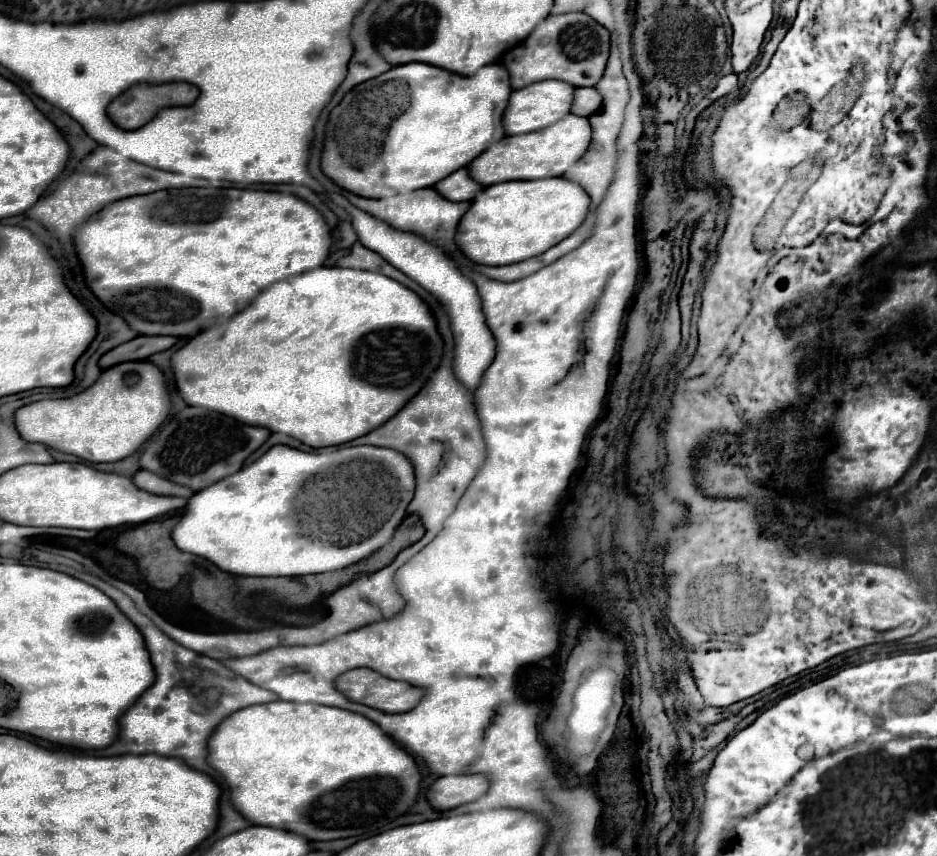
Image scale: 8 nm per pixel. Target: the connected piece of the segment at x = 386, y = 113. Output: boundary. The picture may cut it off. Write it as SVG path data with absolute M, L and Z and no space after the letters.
M409 63L409 65L397 65L391 67L387 73L369 79L357 87L353 87L343 99L341 103L331 111L329 121L325 125L325 141L323 141L323 151L321 151L321 171L341 189L347 189L351 193L357 193L361 197L393 197L397 193L407 193L413 189L423 189L423 187L433 187L437 181L441 181L443 177L447 177L449 173L467 167L477 155L481 155L489 145L501 141L505 137L503 125L501 125L501 117L507 105L511 93L511 85L509 85L509 73L505 67L501 65L485 65L481 67L473 77L461 77L457 73L449 73L445 69L437 69L433 65L427 63Z

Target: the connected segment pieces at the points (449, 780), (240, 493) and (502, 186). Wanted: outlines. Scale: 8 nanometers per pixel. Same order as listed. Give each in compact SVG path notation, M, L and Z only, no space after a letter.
M447 775L439 777L427 791L427 801L433 809L447 811L471 803L485 795L489 781L483 775Z
M275 445L249 467L193 493L181 521L173 527L171 539L181 551L205 557L219 569L247 577L301 577L337 571L369 557L393 537L411 497L407 493L403 497L391 495L391 489L415 489L409 459L393 449L359 445L327 453L305 453Z
M563 177L537 181L507 181L489 185L477 195L469 213L461 217L455 233L457 247L467 259L479 265L511 265L537 257L569 237L589 209L589 195L573 181Z

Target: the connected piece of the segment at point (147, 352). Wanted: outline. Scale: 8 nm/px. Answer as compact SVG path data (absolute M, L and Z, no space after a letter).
M139 335L139 337L131 339L131 341L125 341L125 343L113 347L105 355L101 355L99 367L109 369L109 367L113 367L117 363L147 359L153 353L159 353L159 351L165 351L165 349L173 347L175 341L177 341L175 337L145 337L145 335Z

